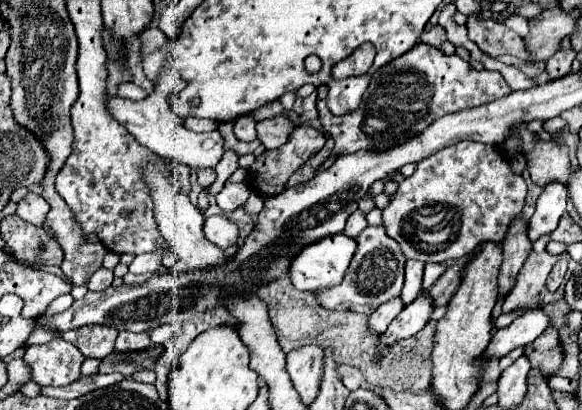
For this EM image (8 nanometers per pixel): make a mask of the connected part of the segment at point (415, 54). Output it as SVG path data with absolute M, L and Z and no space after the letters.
M426 43L414 45L408 53L394 59L392 63L380 67L372 77L368 91L364 93L362 107L352 115L336 117L326 107L328 87L318 87L318 113L324 131L336 141L332 155L348 155L360 149L382 151L392 145L408 141L412 135L420 135L436 119L458 113L468 107L486 105L490 101L510 95L512 89L498 71L476 71L470 63L462 61L458 55L444 55L440 49Z

